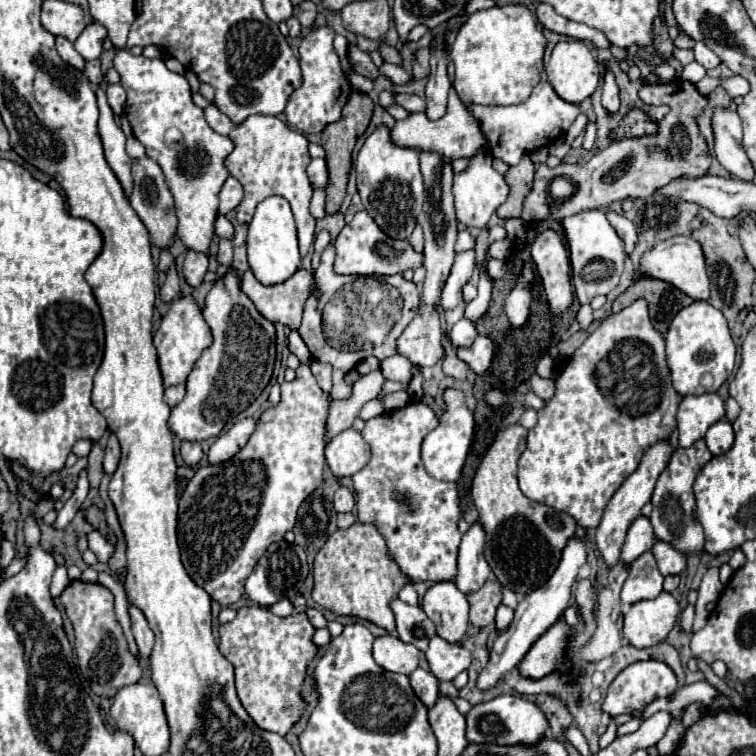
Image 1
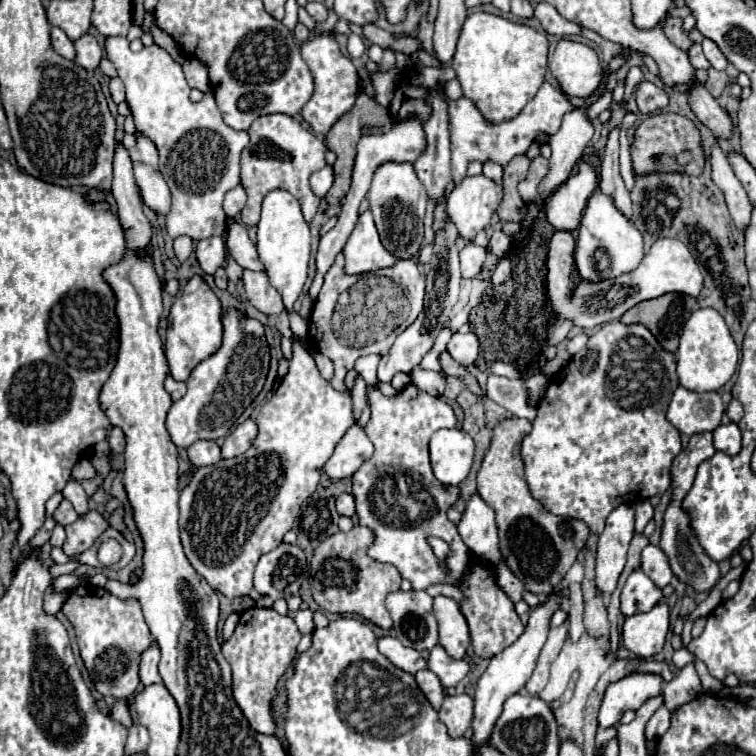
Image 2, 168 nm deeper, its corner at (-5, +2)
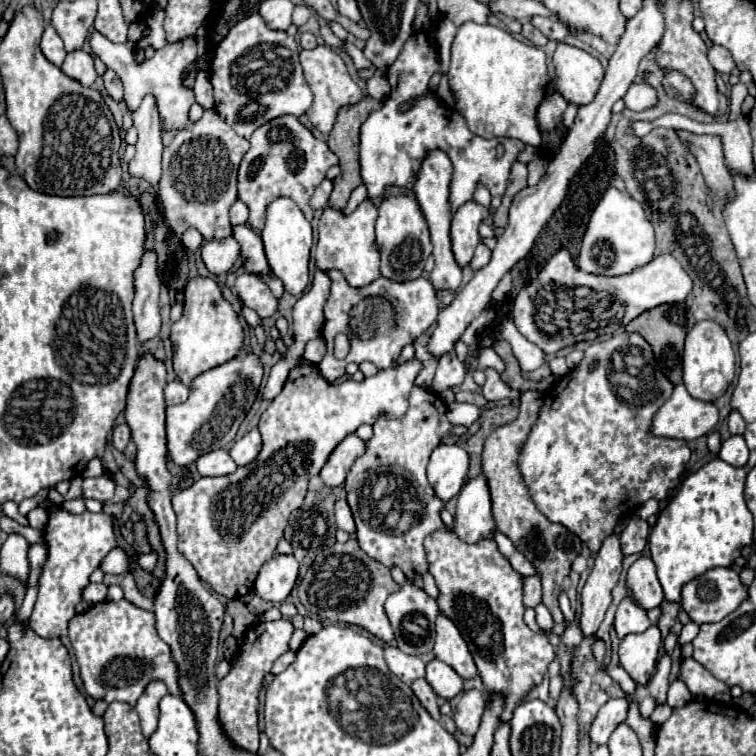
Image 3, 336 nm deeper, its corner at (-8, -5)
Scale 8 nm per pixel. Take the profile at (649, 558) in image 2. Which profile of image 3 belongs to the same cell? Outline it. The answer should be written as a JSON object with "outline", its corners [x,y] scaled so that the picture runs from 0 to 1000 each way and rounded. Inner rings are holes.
{"outline":[[[848,735],[829,757],[829,775],[835,778],[835,788],[837,794],[845,794],[845,799],[851,799],[851,804],[861,807],[866,802],[872,802],[877,796],[877,778],[872,772],[872,765],[866,759],[866,743],[858,735]]]}

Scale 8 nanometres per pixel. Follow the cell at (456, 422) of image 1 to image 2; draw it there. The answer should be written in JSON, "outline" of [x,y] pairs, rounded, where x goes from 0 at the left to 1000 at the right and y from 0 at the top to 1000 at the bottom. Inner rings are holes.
{"outline":[[[582,567],[569,581],[569,610],[577,634],[608,642],[627,610],[627,583],[611,567]]]}

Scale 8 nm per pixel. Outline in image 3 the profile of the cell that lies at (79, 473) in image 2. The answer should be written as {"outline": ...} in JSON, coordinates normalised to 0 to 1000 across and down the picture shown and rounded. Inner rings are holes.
{"outline":[[[144,630],[110,634],[110,656],[112,659],[139,664],[139,661],[149,659],[149,648],[152,648],[152,638]]]}

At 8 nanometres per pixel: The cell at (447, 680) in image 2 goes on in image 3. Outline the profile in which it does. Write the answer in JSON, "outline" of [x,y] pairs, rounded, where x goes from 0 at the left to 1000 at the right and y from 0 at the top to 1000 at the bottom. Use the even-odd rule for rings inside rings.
{"outline":[[[570,873],[565,878],[565,894],[562,899],[570,905],[570,910],[575,913],[578,921],[597,926],[599,921],[604,921],[612,913],[612,897],[589,876],[583,873]]]}

